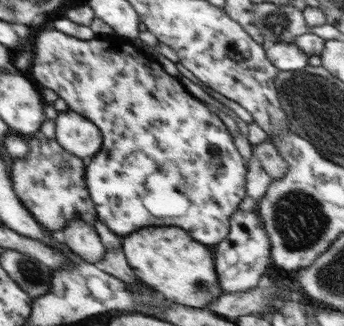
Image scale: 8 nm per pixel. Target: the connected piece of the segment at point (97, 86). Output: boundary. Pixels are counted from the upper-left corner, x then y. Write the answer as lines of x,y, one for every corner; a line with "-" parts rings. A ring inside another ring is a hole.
56,29
42,30
32,45
31,61
32,75
40,86
55,91
66,101
68,109
92,120
104,134
105,148
86,164
87,187
99,219
116,235
128,235
148,225
170,225
176,215
184,215
188,205
186,215
178,217
174,225
192,231
204,245
219,244
229,237
232,215
246,195
246,163
236,144
236,135
232,135
232,127
224,123
224,115
218,118
204,105
212,99
192,87
187,73
172,75
164,63
156,62
147,52
104,43
99,37
88,41
-
144,195
148,195
148,207
152,207
152,215
156,217
146,211
142,203

